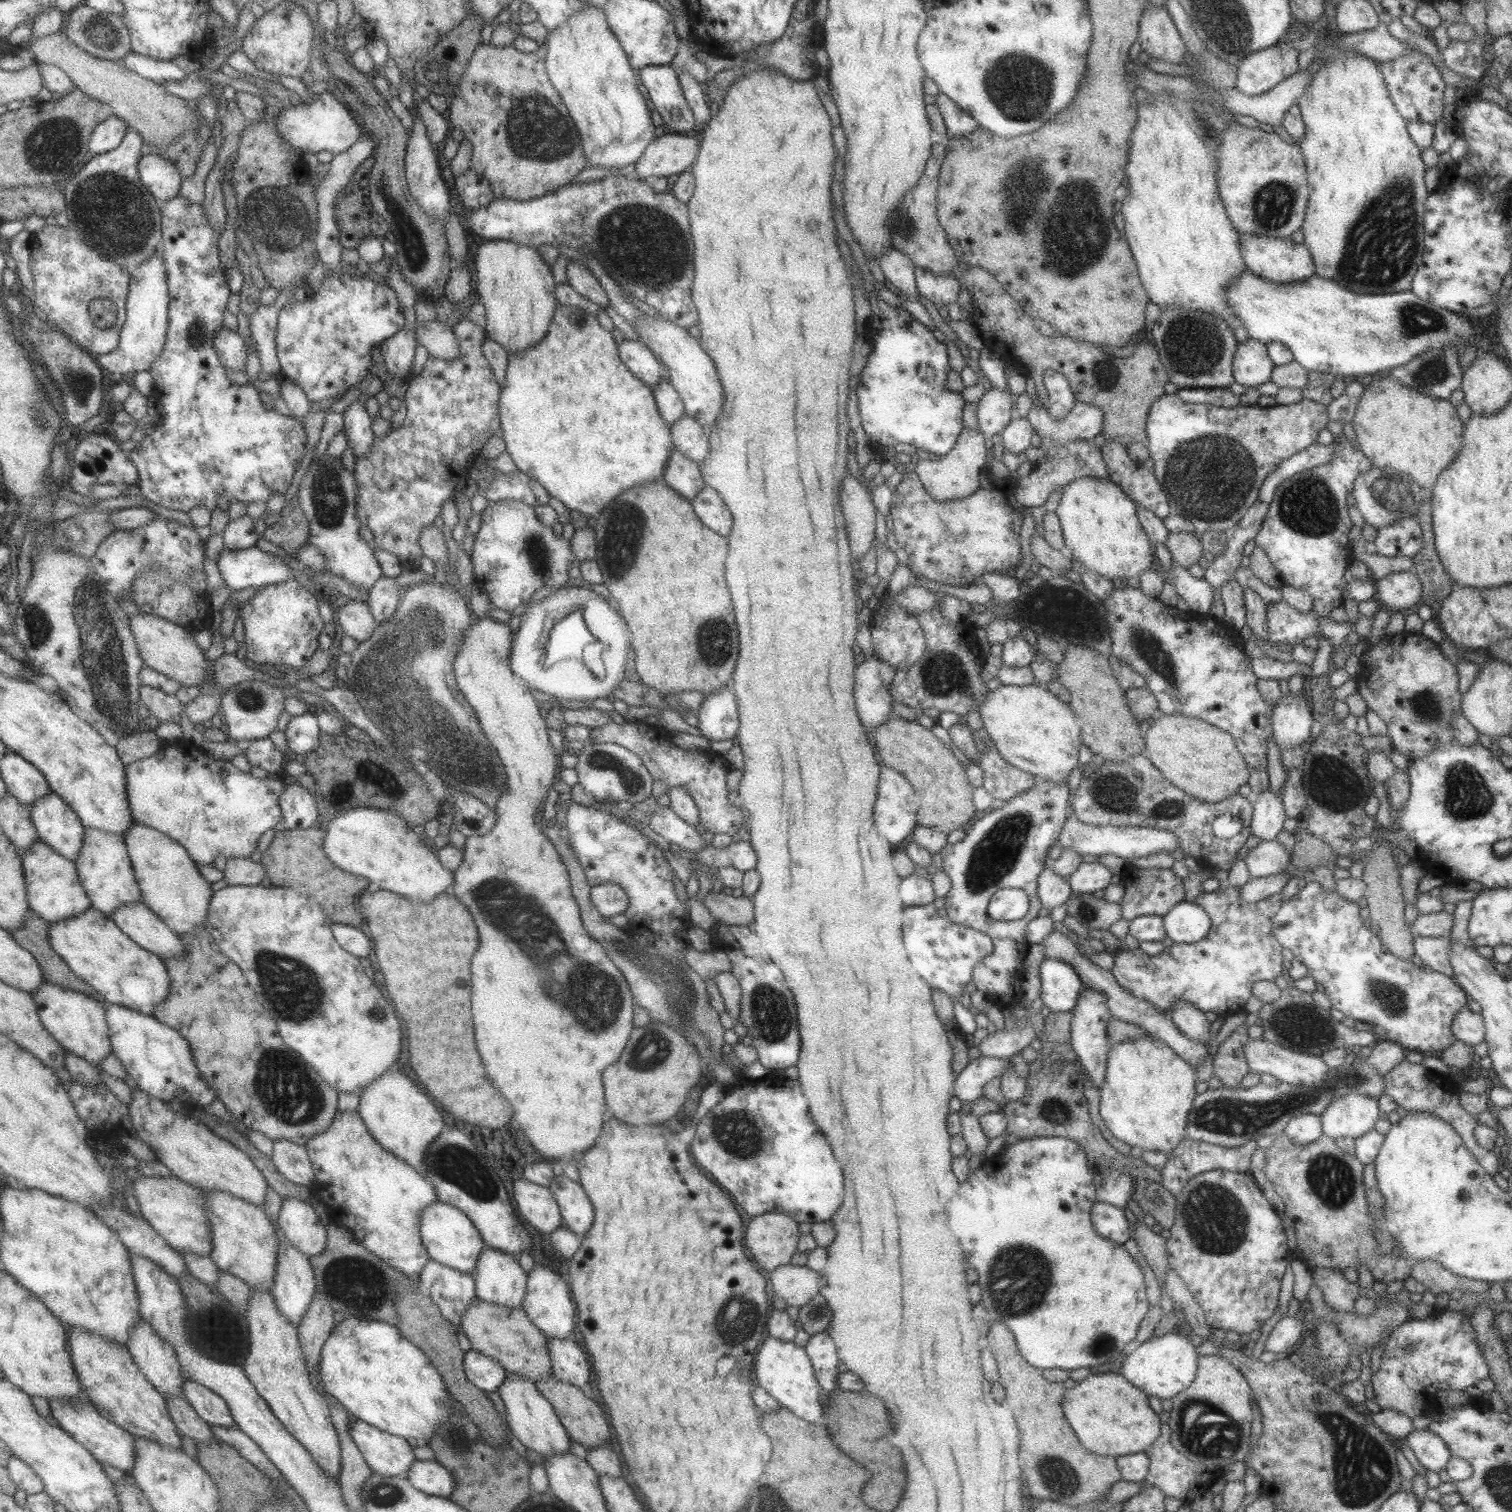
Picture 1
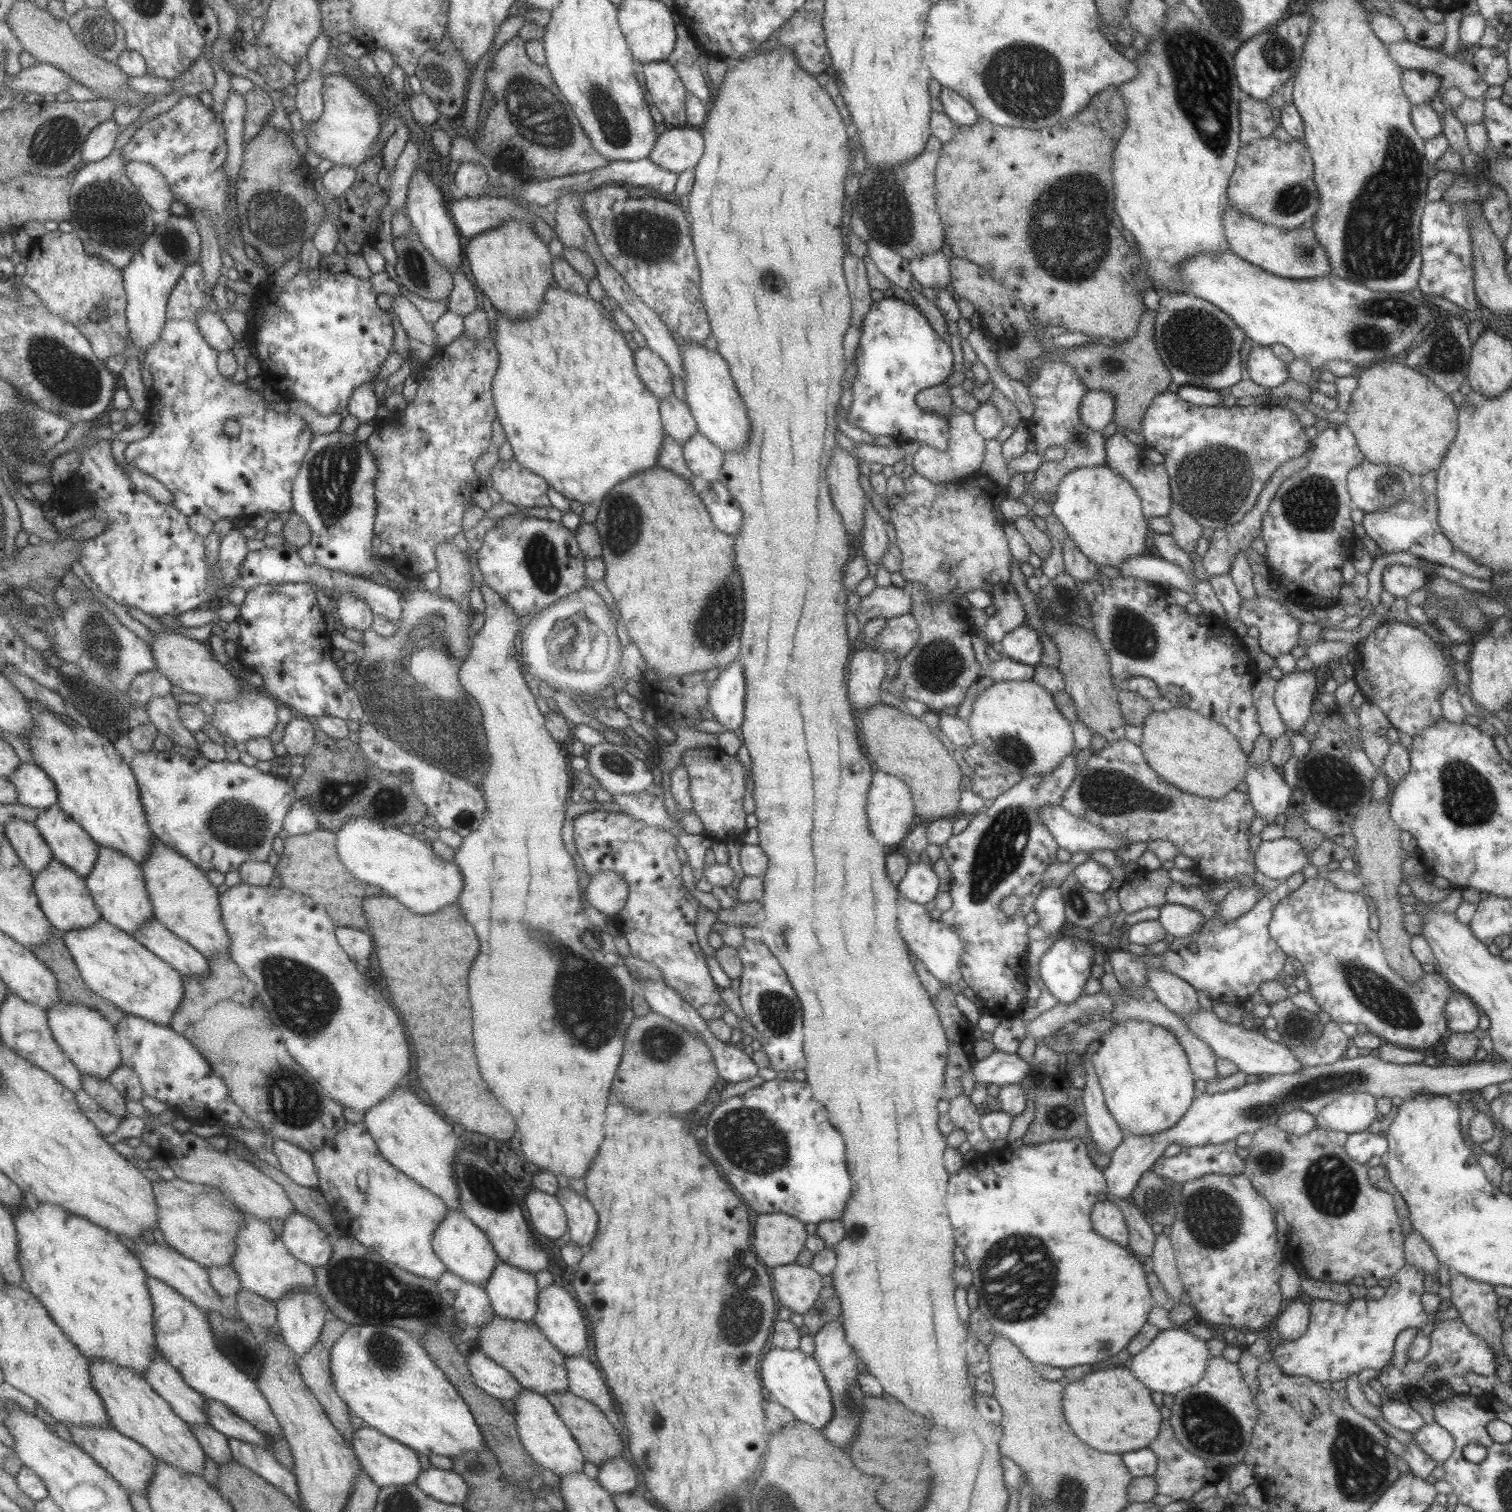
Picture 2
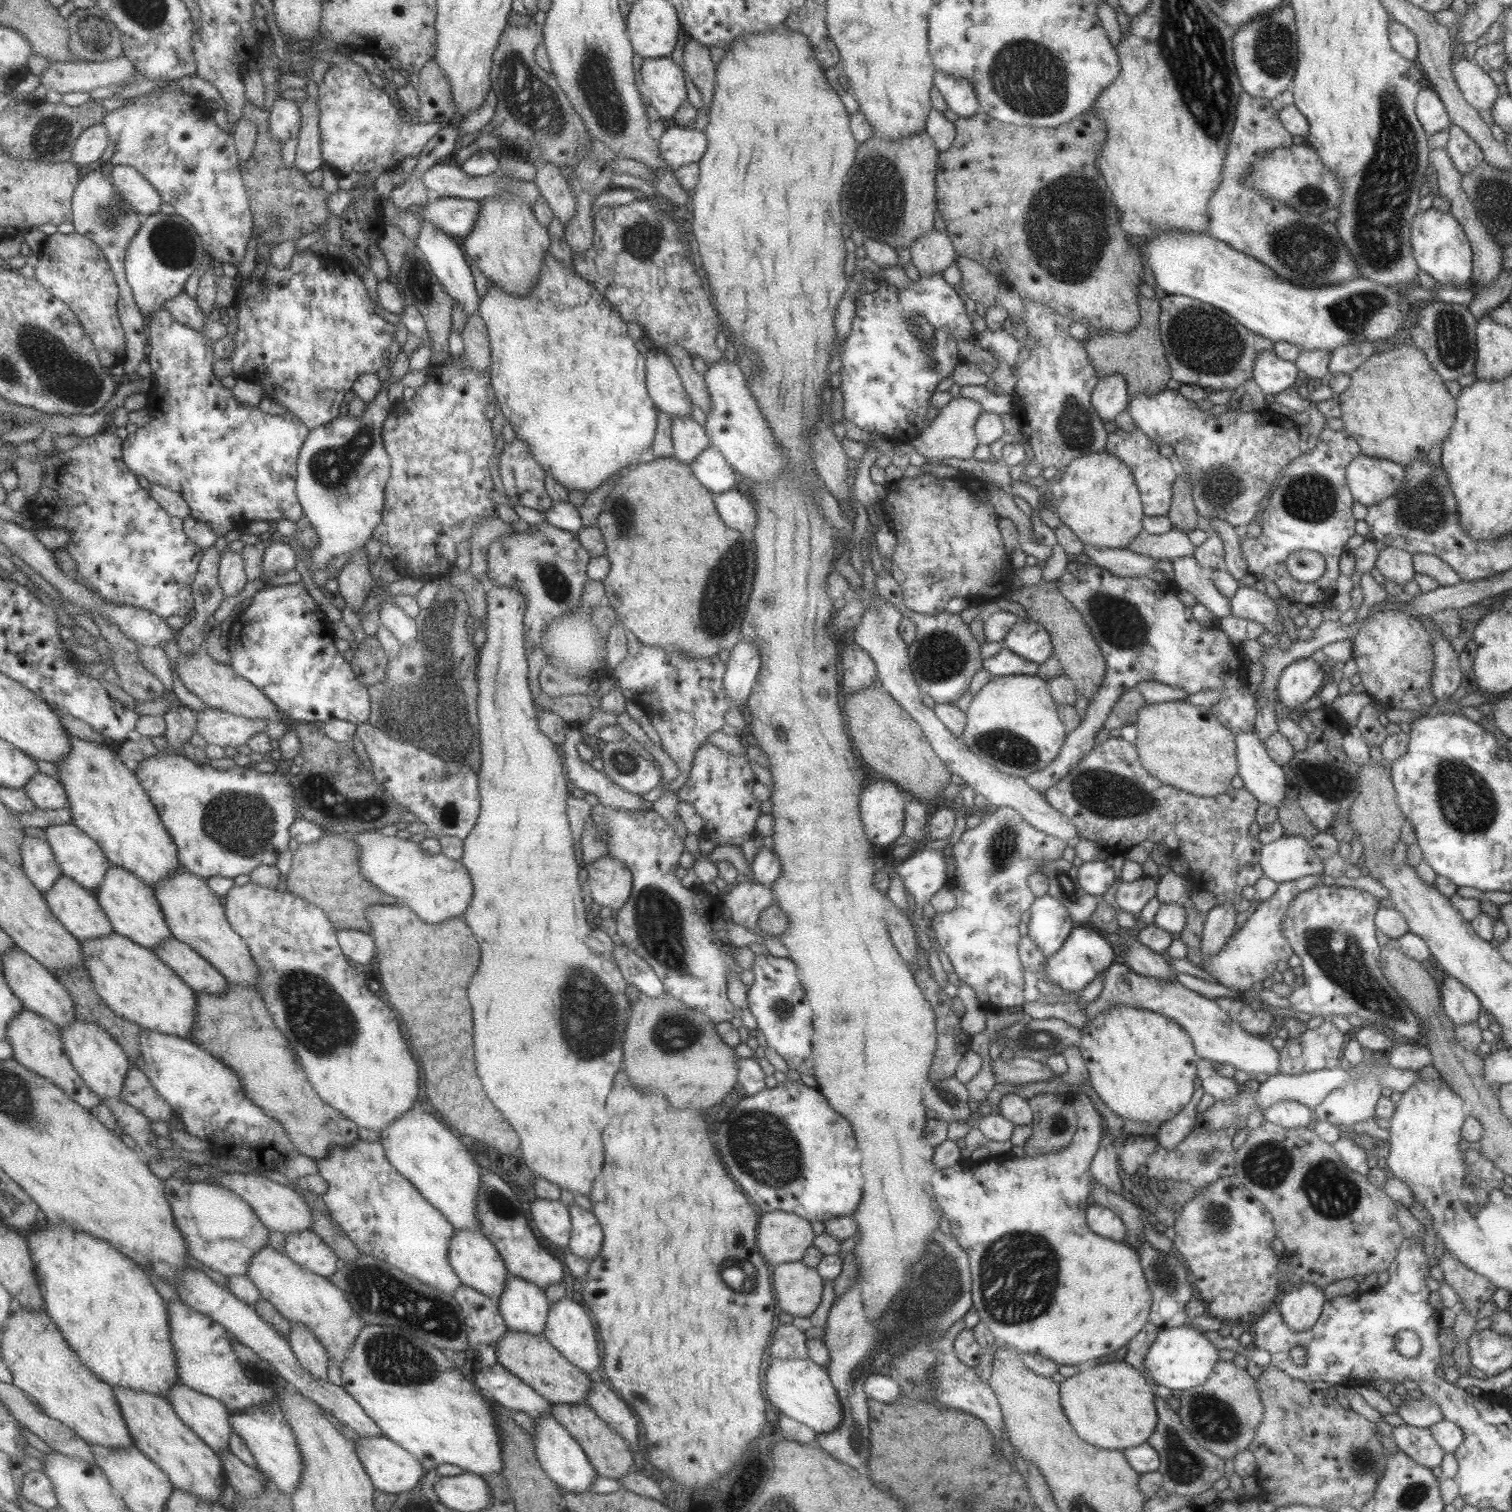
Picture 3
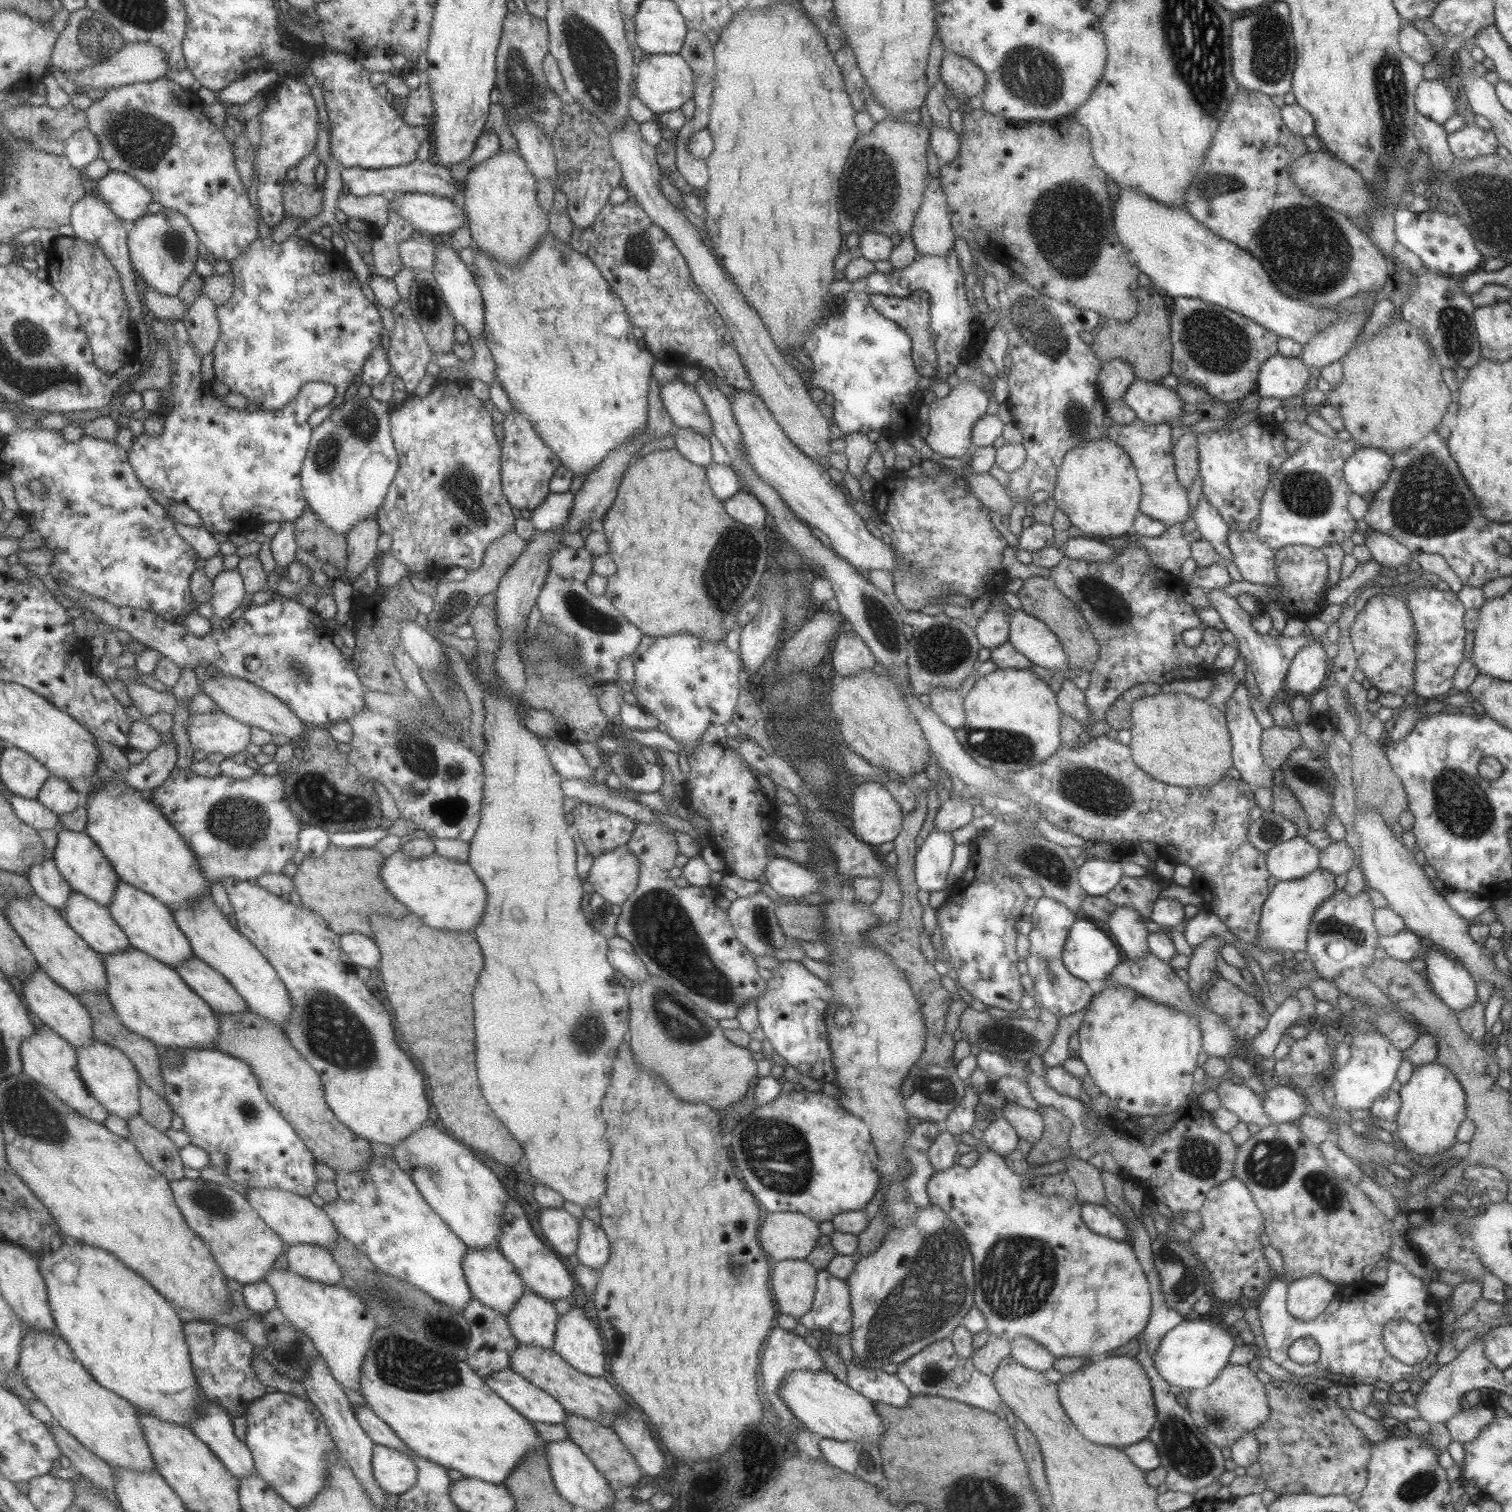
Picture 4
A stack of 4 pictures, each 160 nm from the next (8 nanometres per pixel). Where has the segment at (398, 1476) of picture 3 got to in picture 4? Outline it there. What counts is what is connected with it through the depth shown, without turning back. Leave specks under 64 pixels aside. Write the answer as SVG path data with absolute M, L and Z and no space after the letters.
M377 1443L370 1461L373 1479L386 1494L401 1495L415 1485L417 1467L404 1452Z

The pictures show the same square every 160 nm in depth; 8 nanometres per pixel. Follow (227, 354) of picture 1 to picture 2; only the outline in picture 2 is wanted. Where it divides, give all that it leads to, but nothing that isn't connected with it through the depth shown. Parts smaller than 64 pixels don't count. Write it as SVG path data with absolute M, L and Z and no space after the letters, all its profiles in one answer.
M205 311L199 314L198 327L201 329L206 343L218 353L231 350L236 342L233 334L231 334L229 328L223 323L217 312Z

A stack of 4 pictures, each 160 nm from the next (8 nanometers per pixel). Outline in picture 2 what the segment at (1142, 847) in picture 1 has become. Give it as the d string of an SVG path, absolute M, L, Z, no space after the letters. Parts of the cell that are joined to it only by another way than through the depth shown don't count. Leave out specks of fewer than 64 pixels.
M1061 805L1044 806L1038 810L1041 822L1053 835L1058 848L1064 848L1070 854L1094 850L1113 850L1128 845L1128 838L1123 835L1109 835L1100 826L1088 820L1069 814Z

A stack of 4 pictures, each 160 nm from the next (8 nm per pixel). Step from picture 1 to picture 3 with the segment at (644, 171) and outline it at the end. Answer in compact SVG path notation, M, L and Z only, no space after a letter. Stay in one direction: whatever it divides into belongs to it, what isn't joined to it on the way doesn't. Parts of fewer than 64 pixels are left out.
M673 125L658 138L658 151L671 170L695 164L706 149L705 133L699 129Z

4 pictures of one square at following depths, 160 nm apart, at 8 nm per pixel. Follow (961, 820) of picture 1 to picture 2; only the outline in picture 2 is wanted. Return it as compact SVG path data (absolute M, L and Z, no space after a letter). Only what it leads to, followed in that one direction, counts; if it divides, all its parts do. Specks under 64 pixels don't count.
M878 702L857 717L861 742L874 770L899 777L908 787L914 804L916 821L928 824L957 814L960 799L961 771L953 756L947 753L933 729L902 707Z

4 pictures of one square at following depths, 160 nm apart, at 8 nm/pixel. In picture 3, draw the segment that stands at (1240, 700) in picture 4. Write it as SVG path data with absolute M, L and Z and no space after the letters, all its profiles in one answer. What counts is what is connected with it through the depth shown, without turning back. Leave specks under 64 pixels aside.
M1254 730L1235 734L1238 775L1258 804L1278 807L1286 797L1286 778L1259 742Z

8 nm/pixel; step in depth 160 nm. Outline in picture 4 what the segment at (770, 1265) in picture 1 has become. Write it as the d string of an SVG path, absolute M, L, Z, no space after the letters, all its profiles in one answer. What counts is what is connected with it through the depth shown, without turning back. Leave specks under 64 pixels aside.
M769 1212L758 1229L760 1247L775 1262L804 1260L822 1235L817 1222L792 1212Z

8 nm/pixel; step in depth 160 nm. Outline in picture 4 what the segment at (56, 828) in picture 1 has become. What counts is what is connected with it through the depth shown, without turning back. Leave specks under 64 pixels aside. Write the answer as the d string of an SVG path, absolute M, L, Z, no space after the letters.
M63 829L57 834L57 844L53 851L57 866L61 875L67 880L70 886L90 897L91 900L101 905L110 906L114 903L115 892L119 890L119 882L122 882L119 874L115 871L111 860L107 859L106 853L88 835L86 831L77 832Z

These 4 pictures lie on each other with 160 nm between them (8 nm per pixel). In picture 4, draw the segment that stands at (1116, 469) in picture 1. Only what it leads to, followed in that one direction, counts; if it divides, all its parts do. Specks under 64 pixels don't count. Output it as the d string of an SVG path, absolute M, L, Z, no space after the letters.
M1138 419L1129 425L1113 423L1105 428L1105 437L1119 445L1131 459L1140 482L1139 510L1145 516L1163 522L1167 527L1189 520L1187 490L1176 479L1171 445L1171 427L1165 424L1149 425Z

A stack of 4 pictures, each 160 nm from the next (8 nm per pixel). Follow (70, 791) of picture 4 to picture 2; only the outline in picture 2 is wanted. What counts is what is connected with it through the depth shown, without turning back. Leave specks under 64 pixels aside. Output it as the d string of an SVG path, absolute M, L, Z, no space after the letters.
M22 762L10 779L19 791L18 802L23 806L46 810L59 802L56 782L35 763Z

